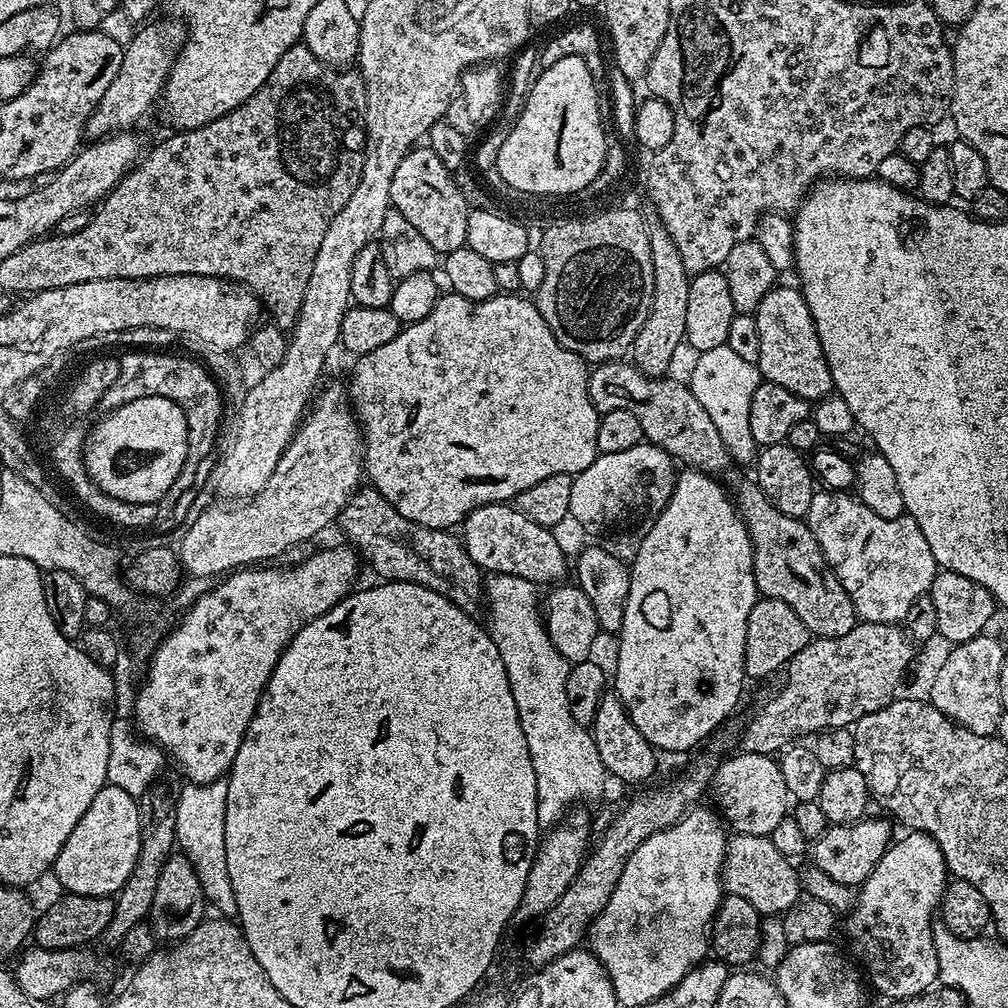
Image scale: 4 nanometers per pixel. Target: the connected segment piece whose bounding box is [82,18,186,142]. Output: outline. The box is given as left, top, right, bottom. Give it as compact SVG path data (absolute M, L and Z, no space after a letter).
M167 19L154 24L145 23L135 33L133 39L124 44L122 66L118 74L114 74L114 82L106 86L106 94L102 94L99 106L88 115L82 133L85 141L95 142L114 132L133 129L133 125L147 114L148 107L155 100L157 103L186 35L186 30L179 19Z

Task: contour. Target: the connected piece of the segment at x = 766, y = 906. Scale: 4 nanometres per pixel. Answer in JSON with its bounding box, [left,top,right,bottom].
[722,833,802,918]

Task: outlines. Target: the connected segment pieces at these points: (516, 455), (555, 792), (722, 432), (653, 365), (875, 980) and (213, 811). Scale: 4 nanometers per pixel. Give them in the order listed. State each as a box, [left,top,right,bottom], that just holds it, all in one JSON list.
[[350,291,601,530],[484,574,606,830],[690,343,761,465],[630,218,690,377],[844,830,950,1002],[176,779,237,918]]

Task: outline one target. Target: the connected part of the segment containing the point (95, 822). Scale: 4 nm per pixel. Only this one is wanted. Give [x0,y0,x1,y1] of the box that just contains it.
[54,785,140,896]

